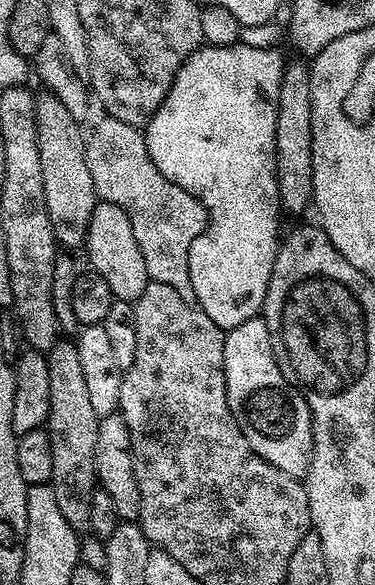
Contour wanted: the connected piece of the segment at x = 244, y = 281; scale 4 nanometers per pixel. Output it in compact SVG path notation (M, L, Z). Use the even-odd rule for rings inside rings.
M240 44L202 45L179 68L163 104L159 104L155 116L143 130L147 152L155 168L159 168L167 180L195 195L209 212L209 225L197 237L195 244L191 244L191 288L195 288L197 305L207 312L207 316L211 316L211 320L215 320L218 328L226 332L243 324L243 320L260 315L282 233L283 211L279 200L275 152L279 84L286 64L281 52L277 48L264 50Z

